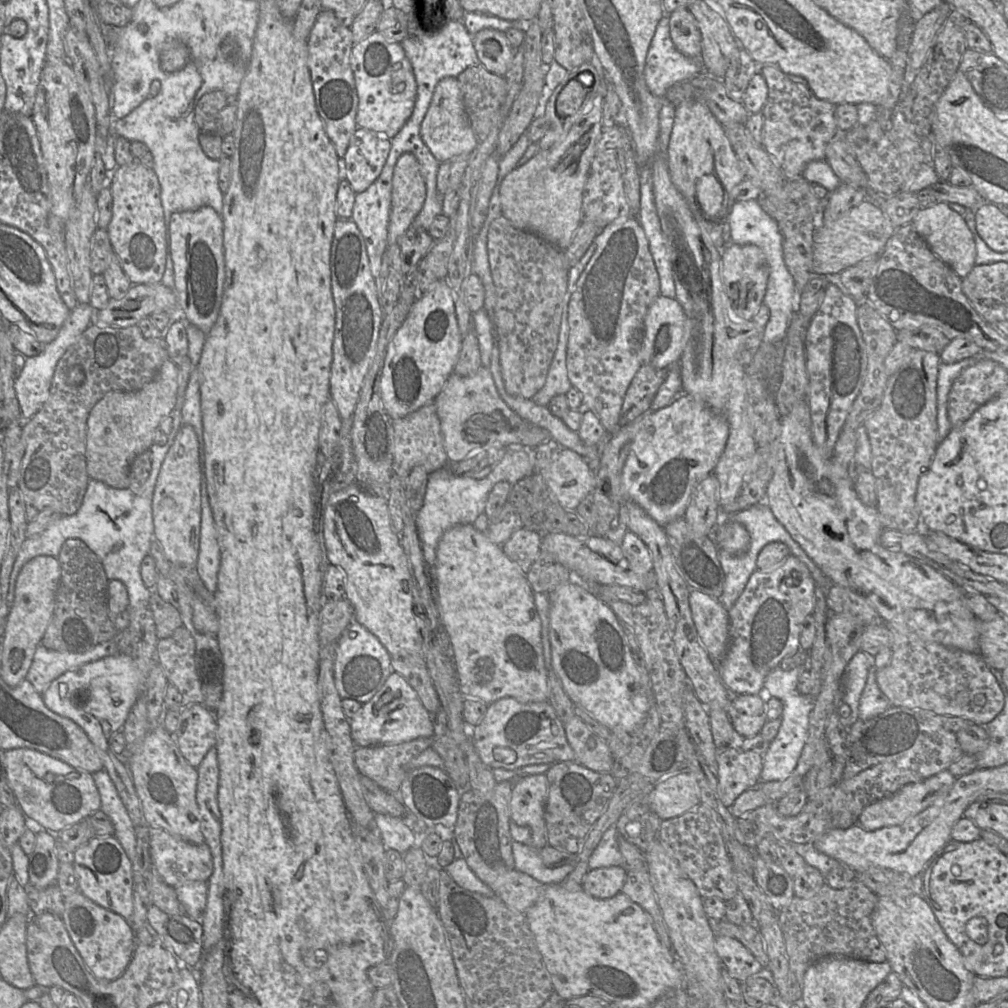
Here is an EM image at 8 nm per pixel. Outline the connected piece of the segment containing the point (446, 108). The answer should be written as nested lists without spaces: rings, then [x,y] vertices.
[[[445,77],[437,83],[430,107],[421,124],[421,137],[440,163],[453,158],[467,158],[477,146],[478,141],[470,125],[456,78]]]

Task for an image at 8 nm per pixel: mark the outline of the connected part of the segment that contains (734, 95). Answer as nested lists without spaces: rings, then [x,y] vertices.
[[[738,48],[734,51],[722,79],[728,97],[742,104],[749,82],[755,74],[759,73],[759,67],[745,49]]]

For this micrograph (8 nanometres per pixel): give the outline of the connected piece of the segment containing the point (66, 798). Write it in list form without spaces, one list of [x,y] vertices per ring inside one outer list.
[[[29,748],[6,750],[4,757],[8,785],[14,792],[18,807],[25,817],[34,819],[43,829],[59,833],[100,810],[100,794],[92,774]]]

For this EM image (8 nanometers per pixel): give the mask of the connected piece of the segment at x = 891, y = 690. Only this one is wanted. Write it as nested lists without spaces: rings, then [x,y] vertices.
[[[889,626],[892,657],[887,666],[876,671],[876,681],[892,706],[931,711],[938,715],[964,718],[985,726],[1004,707],[1004,695],[979,653],[969,653],[924,641],[916,634],[902,634]]]

